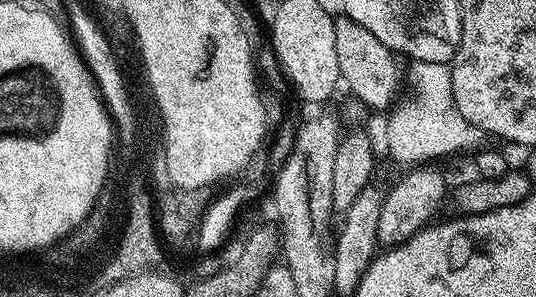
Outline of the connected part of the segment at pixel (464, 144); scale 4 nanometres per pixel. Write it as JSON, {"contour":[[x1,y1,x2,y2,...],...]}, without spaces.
{"contour":[[410,61,408,65,403,74,407,93,388,111,385,122,385,146,390,156,397,162,409,162,405,164,429,164,437,160,433,158,445,158,460,150,476,151,482,145,483,132,467,124,455,108,452,69,444,62]]}

